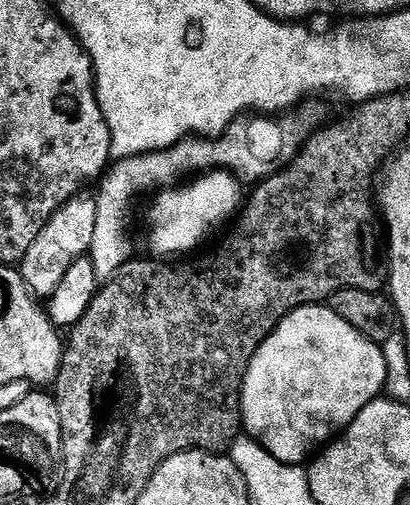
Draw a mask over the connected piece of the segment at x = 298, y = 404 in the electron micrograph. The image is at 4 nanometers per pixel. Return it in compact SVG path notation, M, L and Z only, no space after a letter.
M305 304L289 312L256 350L242 388L245 431L280 462L305 465L319 449L345 432L364 406L383 395L382 387L391 376L385 351L379 345L367 336L360 335L333 308L322 304Z

